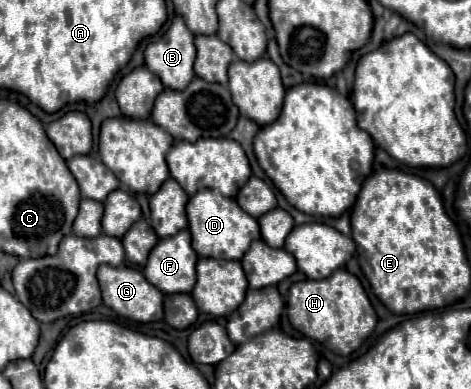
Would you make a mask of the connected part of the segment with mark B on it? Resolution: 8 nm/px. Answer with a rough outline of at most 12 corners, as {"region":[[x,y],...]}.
{"region":[[175,16],[145,50],[145,66],[165,88],[193,80],[195,44]]}

